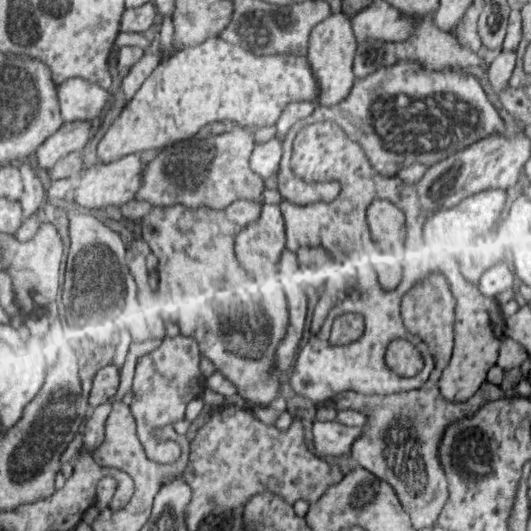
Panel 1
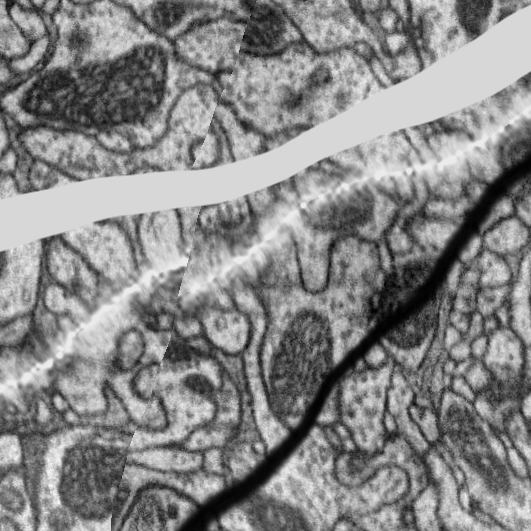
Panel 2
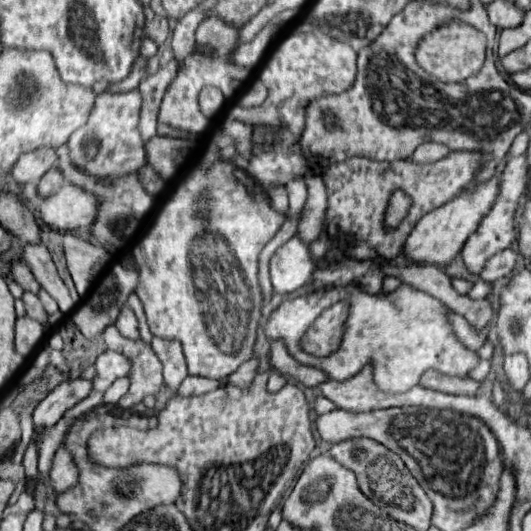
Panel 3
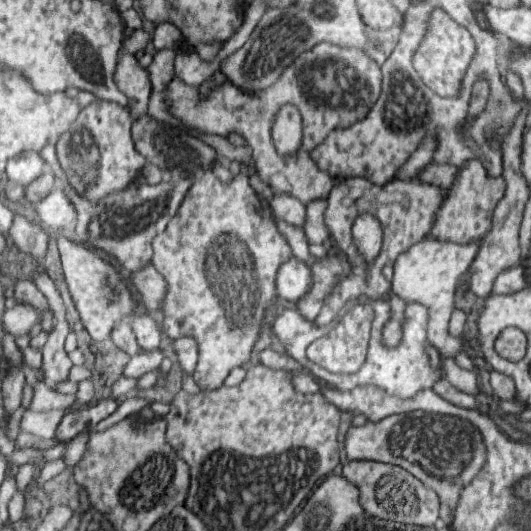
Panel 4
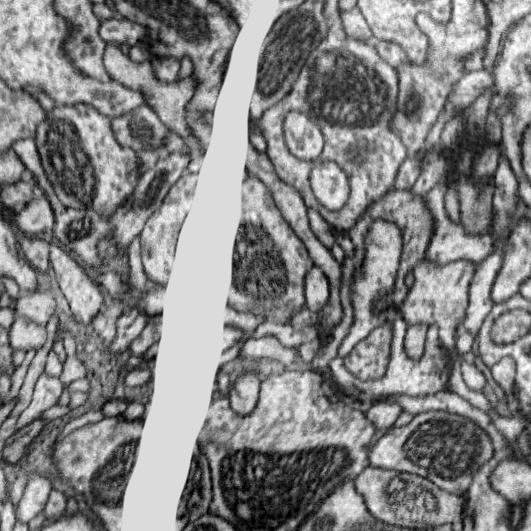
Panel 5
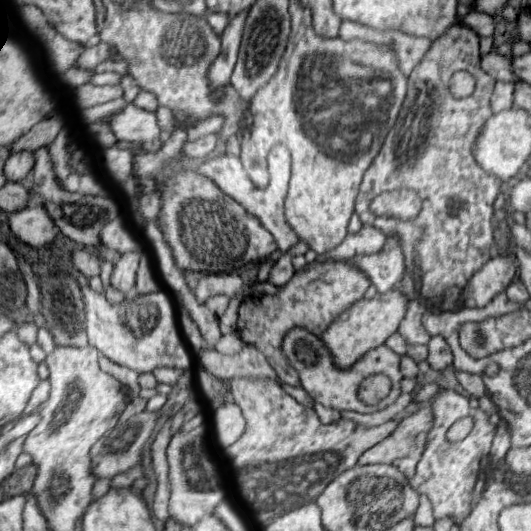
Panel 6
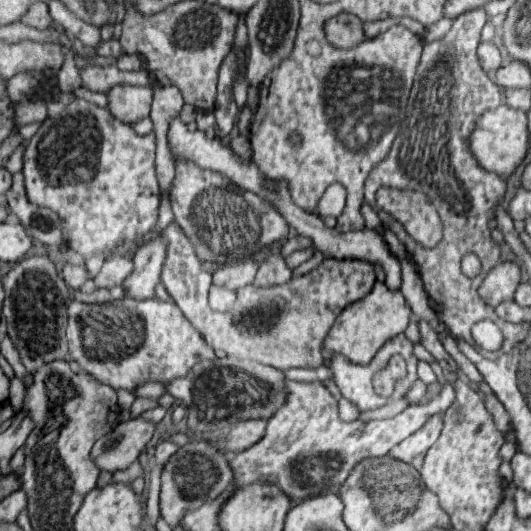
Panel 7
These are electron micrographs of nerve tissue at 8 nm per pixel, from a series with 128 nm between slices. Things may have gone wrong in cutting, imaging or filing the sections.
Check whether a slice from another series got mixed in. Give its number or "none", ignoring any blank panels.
none

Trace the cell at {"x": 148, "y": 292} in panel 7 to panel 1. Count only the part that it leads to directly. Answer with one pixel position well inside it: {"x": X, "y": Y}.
{"x": 166, "y": 380}

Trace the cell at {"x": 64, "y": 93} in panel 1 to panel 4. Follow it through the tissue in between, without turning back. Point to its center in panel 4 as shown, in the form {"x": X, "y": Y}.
{"x": 103, "y": 124}

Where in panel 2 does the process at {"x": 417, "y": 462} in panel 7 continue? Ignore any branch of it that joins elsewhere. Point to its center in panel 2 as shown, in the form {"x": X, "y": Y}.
{"x": 85, "y": 474}

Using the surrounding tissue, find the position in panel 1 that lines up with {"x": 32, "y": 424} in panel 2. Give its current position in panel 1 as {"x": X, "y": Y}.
{"x": 519, "y": 396}

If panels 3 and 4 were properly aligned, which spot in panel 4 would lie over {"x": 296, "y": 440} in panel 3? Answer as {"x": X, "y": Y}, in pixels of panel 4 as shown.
{"x": 309, "y": 454}

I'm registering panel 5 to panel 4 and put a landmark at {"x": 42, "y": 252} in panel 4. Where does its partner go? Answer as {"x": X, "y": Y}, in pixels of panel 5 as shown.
{"x": 38, "y": 251}

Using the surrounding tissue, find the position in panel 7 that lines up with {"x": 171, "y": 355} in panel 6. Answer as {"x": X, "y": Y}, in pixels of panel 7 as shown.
{"x": 155, "y": 372}

